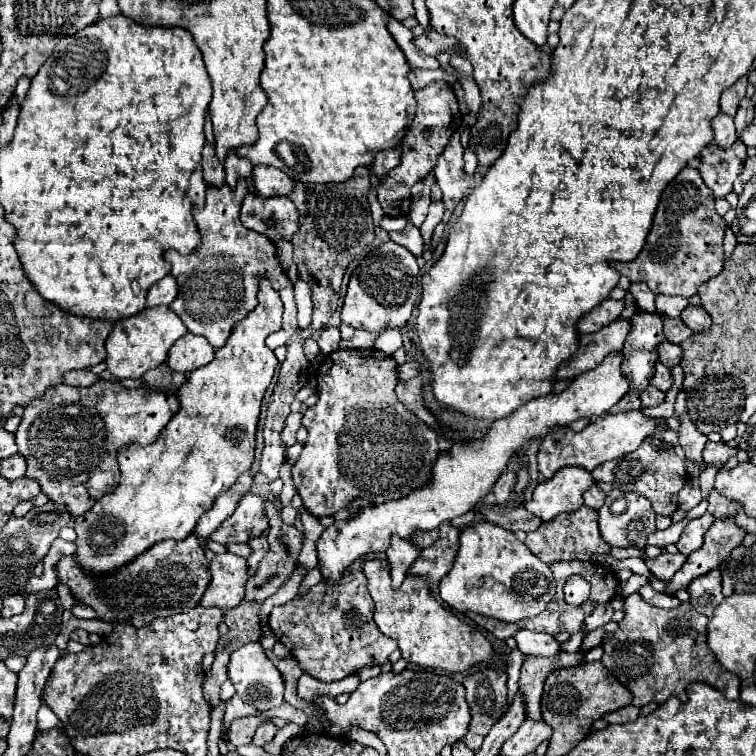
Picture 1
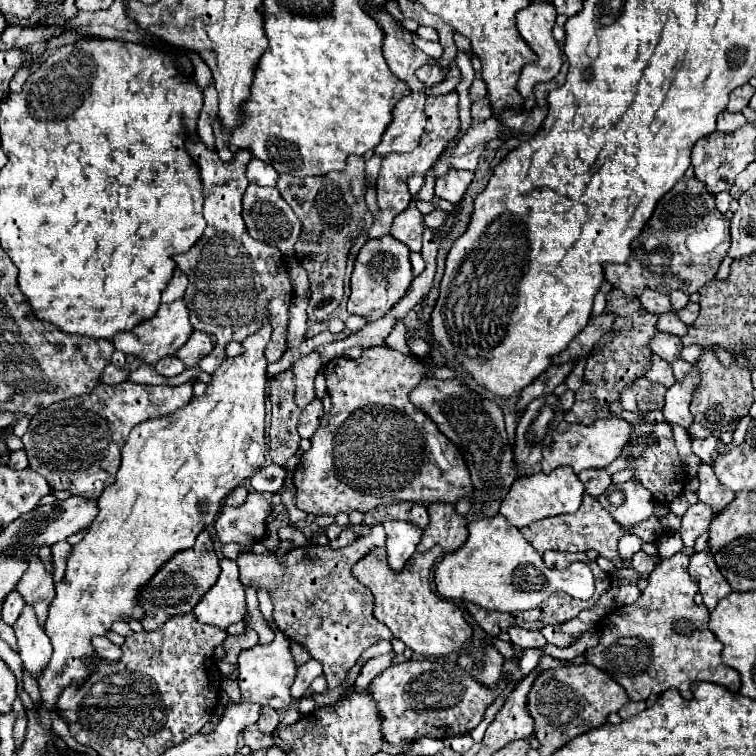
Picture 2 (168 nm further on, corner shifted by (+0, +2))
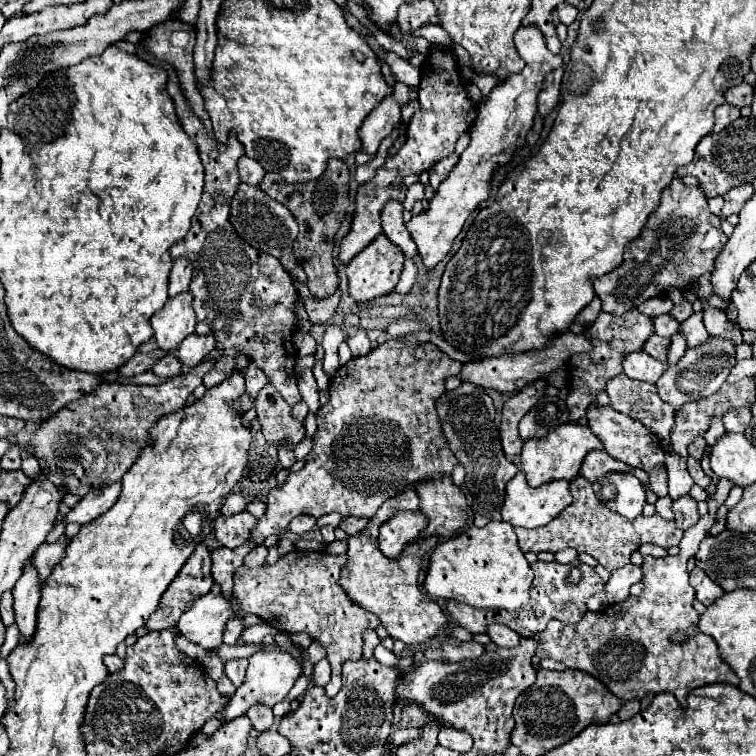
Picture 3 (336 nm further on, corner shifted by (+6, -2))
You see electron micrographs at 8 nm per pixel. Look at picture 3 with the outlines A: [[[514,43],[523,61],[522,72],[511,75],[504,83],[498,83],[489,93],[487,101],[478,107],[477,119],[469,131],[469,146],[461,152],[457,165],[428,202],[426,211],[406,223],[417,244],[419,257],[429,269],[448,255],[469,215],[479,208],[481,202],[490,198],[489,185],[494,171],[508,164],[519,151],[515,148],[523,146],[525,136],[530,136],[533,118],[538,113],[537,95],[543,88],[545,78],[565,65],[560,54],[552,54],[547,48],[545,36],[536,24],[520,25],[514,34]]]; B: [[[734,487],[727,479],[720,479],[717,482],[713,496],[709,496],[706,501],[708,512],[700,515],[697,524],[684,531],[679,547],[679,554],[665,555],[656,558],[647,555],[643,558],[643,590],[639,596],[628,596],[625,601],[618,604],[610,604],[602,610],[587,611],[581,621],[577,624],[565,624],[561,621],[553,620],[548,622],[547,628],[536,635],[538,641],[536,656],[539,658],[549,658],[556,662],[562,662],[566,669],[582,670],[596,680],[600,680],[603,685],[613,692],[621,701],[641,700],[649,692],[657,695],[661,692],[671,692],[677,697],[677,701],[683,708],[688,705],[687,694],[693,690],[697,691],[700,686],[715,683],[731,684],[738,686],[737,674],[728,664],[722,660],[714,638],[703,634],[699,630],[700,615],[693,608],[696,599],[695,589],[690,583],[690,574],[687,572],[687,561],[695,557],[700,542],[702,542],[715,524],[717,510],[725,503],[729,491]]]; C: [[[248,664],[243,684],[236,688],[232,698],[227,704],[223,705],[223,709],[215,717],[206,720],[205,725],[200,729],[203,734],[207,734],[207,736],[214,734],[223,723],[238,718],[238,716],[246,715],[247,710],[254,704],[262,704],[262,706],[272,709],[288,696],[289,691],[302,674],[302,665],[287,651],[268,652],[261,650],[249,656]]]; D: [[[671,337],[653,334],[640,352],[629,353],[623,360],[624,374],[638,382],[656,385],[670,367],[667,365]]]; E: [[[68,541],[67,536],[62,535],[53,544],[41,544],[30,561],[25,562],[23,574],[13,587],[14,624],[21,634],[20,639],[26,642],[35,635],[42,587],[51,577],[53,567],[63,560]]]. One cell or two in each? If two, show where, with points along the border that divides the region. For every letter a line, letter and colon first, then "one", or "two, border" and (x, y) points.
A: one
B: one
C: one
D: two, border (641, 349), (655, 359), (666, 363)
E: two, border (30, 561), (31, 567), (36, 572), (37, 582), (42, 586)

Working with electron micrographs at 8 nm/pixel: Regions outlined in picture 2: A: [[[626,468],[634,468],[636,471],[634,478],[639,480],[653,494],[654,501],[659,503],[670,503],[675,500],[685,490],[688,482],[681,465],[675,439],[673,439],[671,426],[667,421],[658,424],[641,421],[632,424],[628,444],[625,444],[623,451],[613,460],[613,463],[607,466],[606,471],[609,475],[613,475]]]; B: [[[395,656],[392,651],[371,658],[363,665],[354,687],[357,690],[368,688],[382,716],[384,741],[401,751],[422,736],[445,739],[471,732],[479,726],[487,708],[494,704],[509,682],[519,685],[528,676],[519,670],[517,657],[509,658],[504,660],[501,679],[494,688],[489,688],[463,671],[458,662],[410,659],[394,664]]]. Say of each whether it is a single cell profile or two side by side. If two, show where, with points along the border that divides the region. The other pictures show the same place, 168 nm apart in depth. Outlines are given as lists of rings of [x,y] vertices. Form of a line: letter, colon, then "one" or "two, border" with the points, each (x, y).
A: one
B: two, border (393, 664), (379, 673), (367, 687)

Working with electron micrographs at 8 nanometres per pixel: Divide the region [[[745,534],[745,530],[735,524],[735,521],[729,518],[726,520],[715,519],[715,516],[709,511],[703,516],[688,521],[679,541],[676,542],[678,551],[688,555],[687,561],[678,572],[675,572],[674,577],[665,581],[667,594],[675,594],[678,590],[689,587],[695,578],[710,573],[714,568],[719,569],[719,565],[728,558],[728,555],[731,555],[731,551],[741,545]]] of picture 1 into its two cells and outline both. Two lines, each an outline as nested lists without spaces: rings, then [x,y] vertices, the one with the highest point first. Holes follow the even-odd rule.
[[[709,511],[703,514],[703,516],[688,521],[685,530],[683,530],[679,537],[679,541],[676,542],[678,551],[688,555],[699,550],[707,530],[713,526],[714,522],[715,516]]]
[[[726,518],[726,520],[715,519],[713,526],[705,534],[701,548],[692,554],[688,554],[687,561],[678,572],[675,572],[674,577],[665,581],[667,594],[675,594],[678,590],[689,587],[695,578],[700,578],[701,575],[710,573],[714,568],[719,569],[719,565],[728,558],[728,555],[731,555],[731,551],[741,545],[745,534],[745,530],[735,524],[735,521],[729,518]]]

